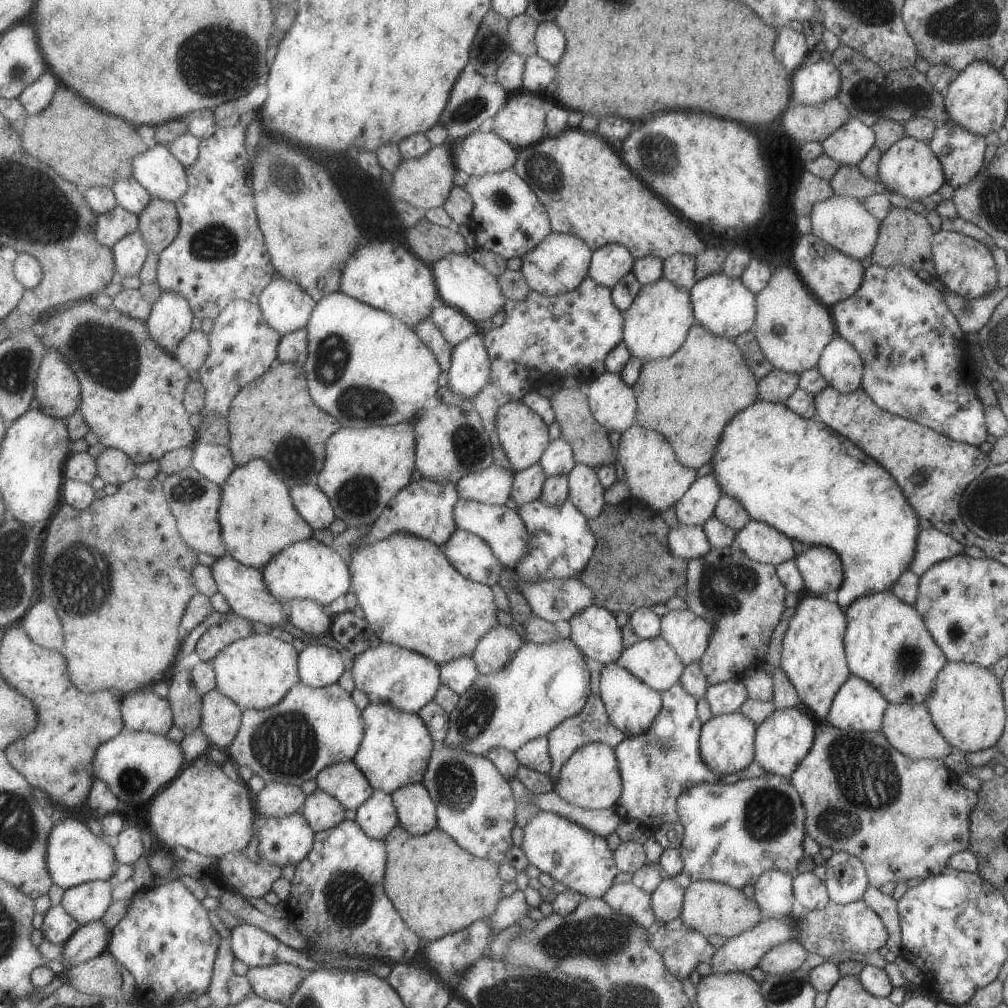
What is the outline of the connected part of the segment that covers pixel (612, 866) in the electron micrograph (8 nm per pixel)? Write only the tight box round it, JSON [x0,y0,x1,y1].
[520,811,618,898]

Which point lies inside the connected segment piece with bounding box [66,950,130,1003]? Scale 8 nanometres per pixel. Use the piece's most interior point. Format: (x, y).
(100, 976)

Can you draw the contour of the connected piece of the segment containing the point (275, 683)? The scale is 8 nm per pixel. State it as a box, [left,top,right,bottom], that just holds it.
[212,633,302,710]

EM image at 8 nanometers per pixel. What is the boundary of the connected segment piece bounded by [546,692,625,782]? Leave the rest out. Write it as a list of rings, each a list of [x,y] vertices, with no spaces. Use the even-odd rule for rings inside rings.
[[[591,692],[588,694],[581,710],[577,714],[559,722],[555,728],[552,728],[546,734],[546,737],[548,738],[548,753],[552,764],[551,775],[549,776],[553,778],[553,782],[557,779],[561,767],[565,764],[569,756],[583,745],[587,743],[603,743],[613,748],[625,738],[624,734],[620,730],[617,730],[609,720],[600,695]]]

